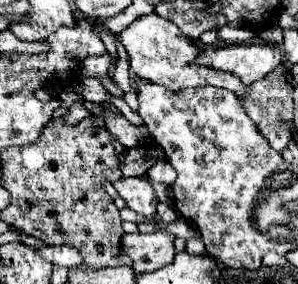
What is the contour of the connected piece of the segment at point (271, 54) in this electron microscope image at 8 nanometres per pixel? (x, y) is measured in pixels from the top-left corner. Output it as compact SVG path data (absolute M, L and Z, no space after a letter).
M250 44L250 46L228 46L228 48L218 48L218 50L202 50L194 64L200 66L210 66L214 70L224 70L236 74L246 86L262 80L270 68L276 68L276 64L282 62L282 52L272 46L260 46L260 44Z

